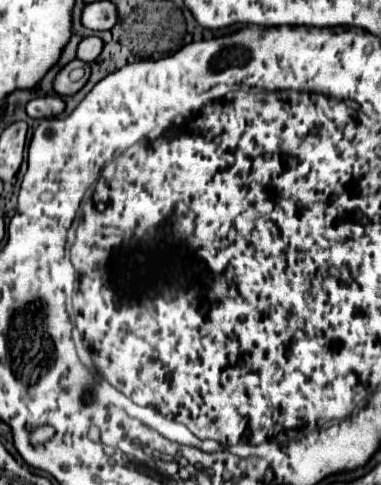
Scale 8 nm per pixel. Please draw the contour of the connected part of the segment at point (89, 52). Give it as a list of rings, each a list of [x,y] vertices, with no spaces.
[[[87,37],[79,43],[79,49],[77,49],[77,59],[81,61],[95,61],[99,57],[99,53],[103,51],[103,41],[99,37]]]

